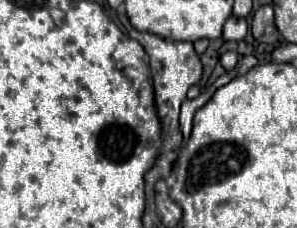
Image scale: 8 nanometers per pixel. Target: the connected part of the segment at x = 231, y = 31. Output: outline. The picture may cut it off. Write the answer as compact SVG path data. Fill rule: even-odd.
M230 16L224 24L224 30L222 30L222 40L236 40L240 42L248 32L248 24L244 18L236 18L236 16Z

